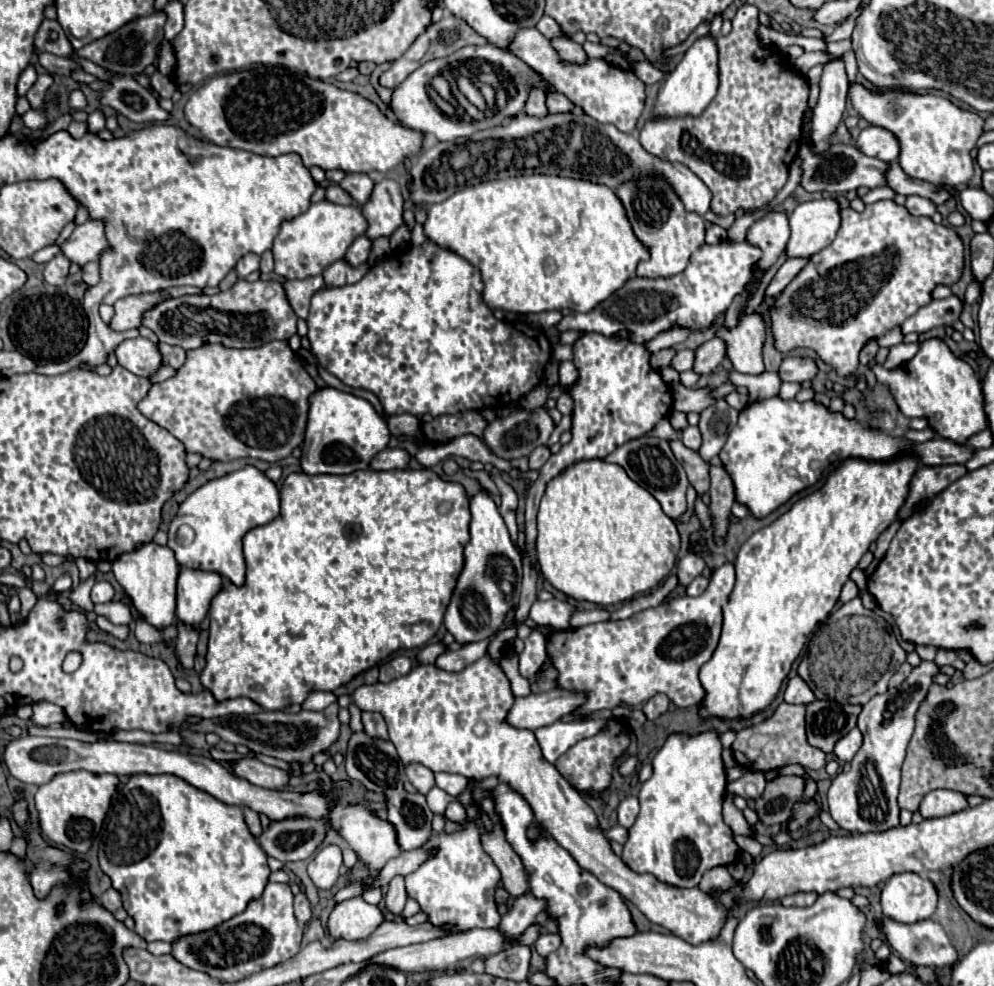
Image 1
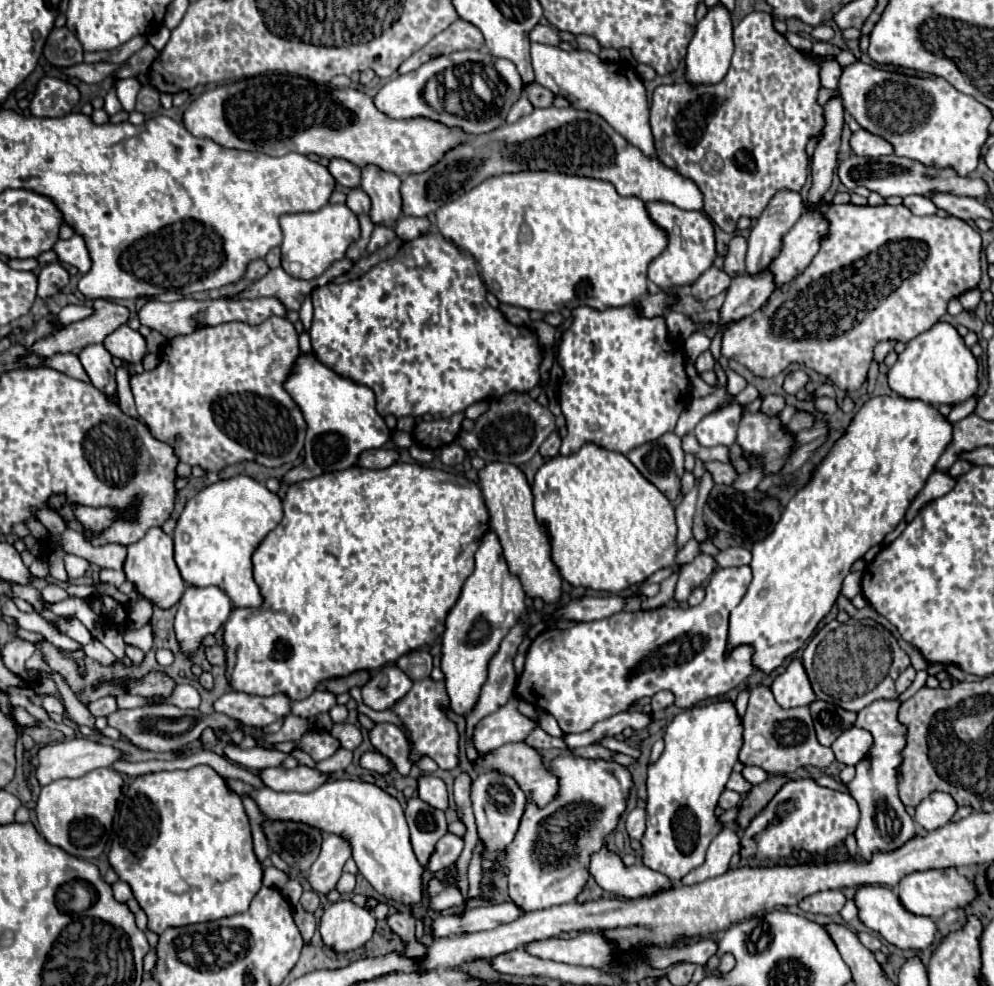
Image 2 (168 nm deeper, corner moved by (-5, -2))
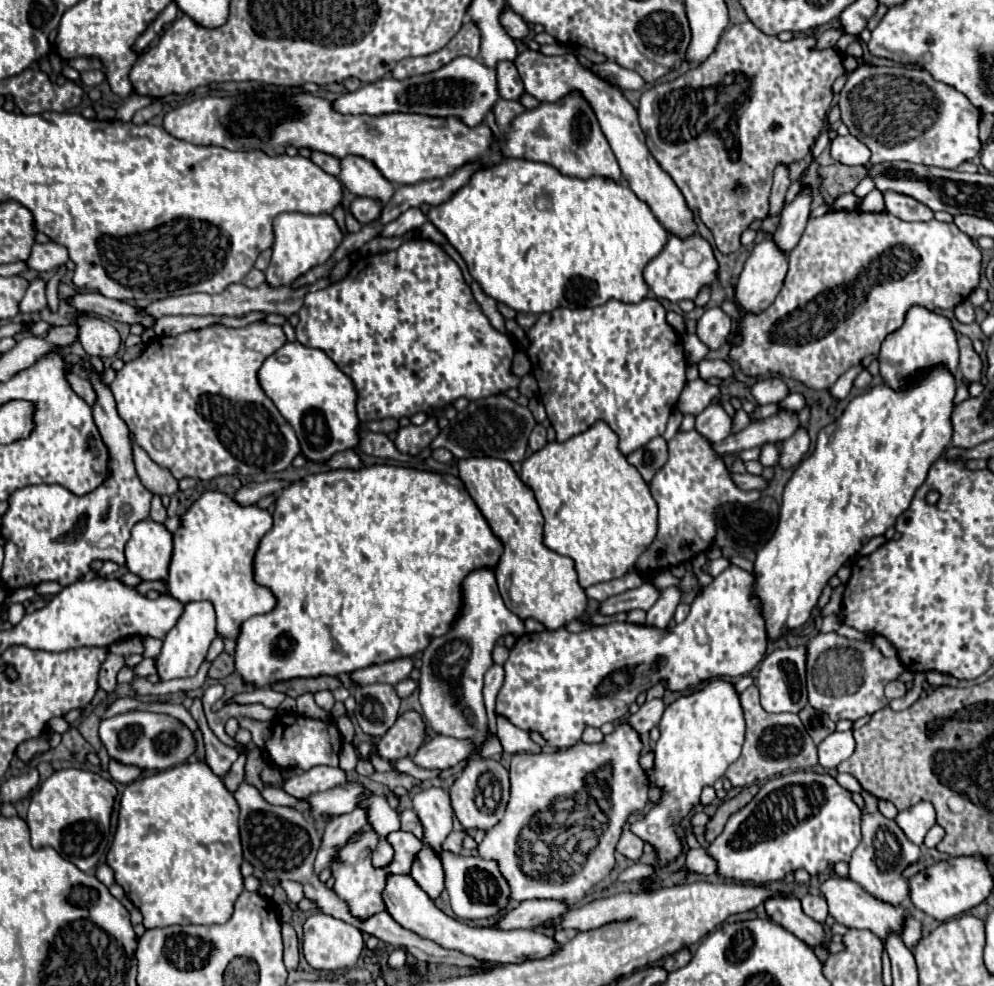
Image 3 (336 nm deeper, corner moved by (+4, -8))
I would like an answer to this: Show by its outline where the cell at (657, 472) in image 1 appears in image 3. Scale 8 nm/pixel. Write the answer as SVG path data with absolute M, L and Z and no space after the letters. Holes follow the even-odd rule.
M654 437L650 443L646 443L646 447L640 447L638 451L630 453L626 459L640 471L642 479L650 483L650 479L666 465L668 445L662 437Z

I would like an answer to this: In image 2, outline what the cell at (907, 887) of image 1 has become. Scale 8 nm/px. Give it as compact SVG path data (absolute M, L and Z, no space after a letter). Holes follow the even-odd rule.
M929 869L929 871L919 871L907 875L899 887L897 893L901 897L901 903L915 915L927 915L927 917L943 917L949 909L959 909L967 907L975 897L977 889L975 883L969 881L967 877L959 875L957 869Z

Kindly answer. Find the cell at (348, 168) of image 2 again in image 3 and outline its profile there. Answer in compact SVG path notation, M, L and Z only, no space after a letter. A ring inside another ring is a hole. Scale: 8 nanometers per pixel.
M314 151L312 157L310 157L322 171L326 171L328 175L334 175L338 177L340 175L340 161L332 155L326 155L326 153L320 153L320 151Z

